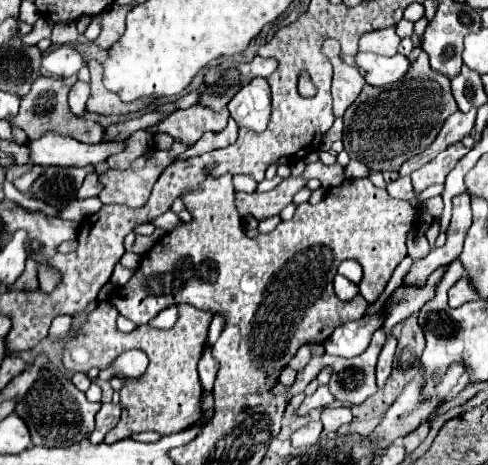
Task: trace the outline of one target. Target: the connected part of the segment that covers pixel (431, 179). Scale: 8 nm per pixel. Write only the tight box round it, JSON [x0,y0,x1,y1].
[412,142,468,192]

